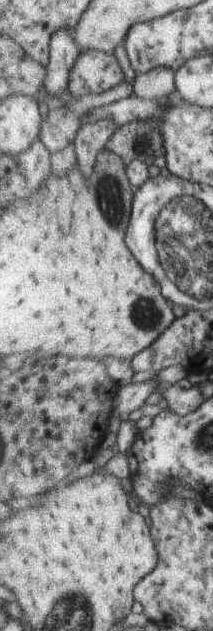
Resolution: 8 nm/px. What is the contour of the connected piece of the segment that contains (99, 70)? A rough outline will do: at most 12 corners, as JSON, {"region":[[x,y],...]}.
{"region":[[92,48],[75,62],[68,90],[76,98],[122,84],[114,53]]}

